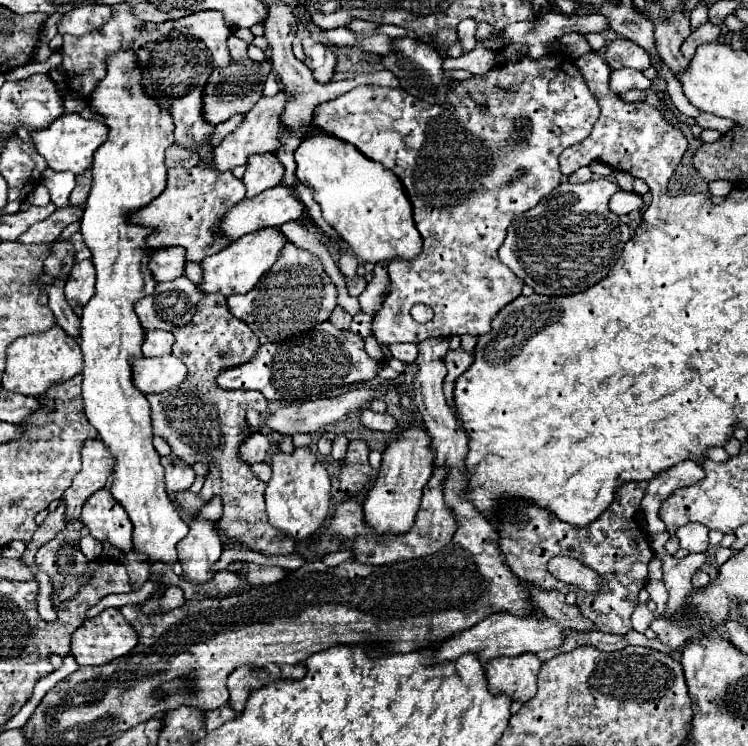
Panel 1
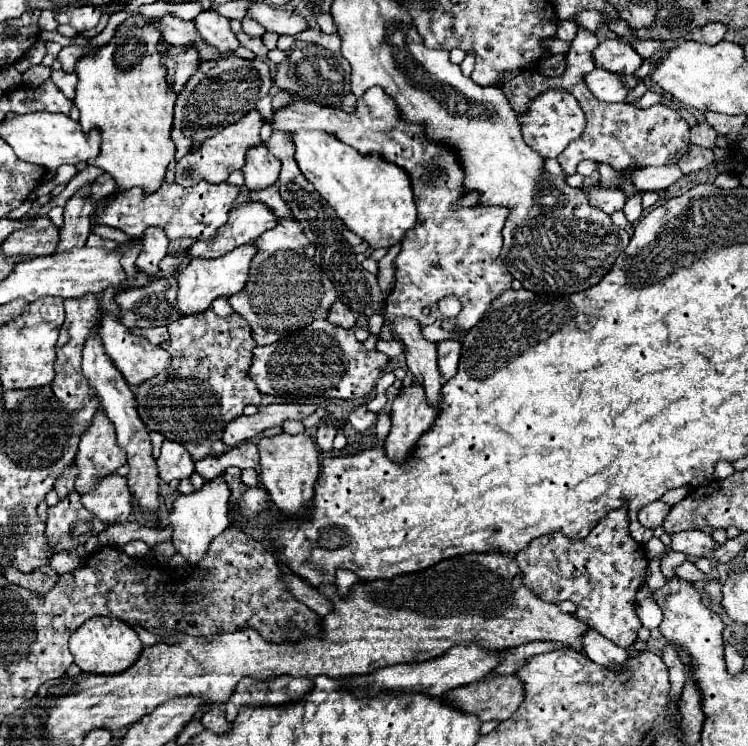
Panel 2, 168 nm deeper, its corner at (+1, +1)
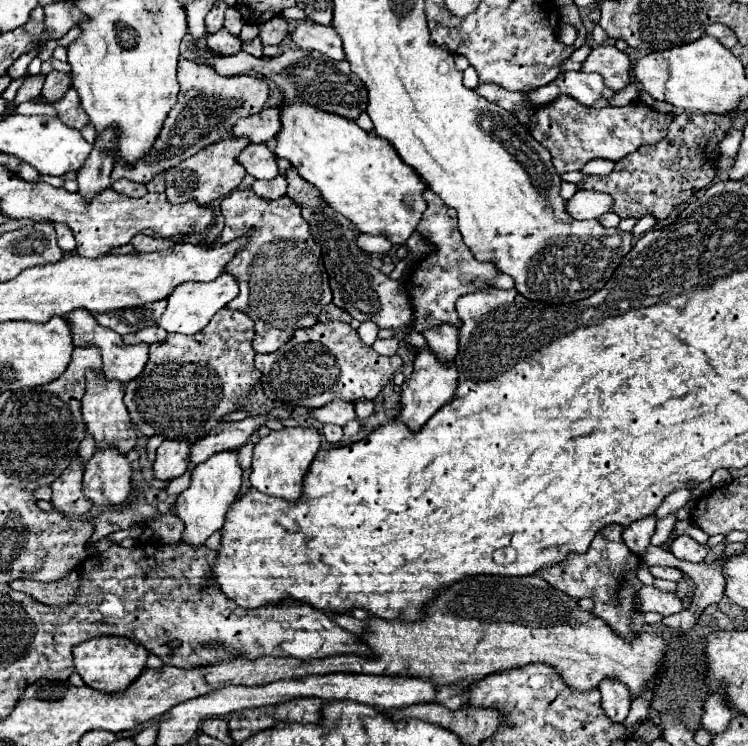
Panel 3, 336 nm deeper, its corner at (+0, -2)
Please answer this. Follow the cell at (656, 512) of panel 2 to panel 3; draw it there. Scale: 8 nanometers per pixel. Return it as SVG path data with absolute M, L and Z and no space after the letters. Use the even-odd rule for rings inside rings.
M648 516L644 520L638 520L636 524L630 524L622 532L622 540L636 556L642 558L646 554L646 548L650 546L650 538L654 534L654 528L656 528L656 516Z

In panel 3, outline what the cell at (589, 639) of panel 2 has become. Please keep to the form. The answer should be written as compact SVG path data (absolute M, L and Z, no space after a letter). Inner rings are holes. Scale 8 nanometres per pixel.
M604 680L604 684L600 684L600 696L604 714L612 722L622 724L630 712L630 700L628 692L624 692L624 684L616 684L616 680Z

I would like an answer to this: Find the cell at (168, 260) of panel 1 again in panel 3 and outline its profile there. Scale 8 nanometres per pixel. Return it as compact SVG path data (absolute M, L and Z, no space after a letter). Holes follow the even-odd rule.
M136 234L130 242L138 252L156 252L156 250L172 250L172 240L156 240L146 234Z

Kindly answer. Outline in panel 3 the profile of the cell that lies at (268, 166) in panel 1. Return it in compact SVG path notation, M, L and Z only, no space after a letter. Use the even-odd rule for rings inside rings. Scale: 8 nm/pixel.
M248 144L236 158L248 174L252 174L254 178L262 178L262 180L270 180L274 176L278 176L278 164L276 164L276 156L274 152L266 146L266 144Z

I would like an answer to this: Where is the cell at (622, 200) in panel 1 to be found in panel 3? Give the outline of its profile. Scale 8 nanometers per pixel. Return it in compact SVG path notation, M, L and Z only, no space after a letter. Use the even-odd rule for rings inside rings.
M578 190L570 200L566 200L566 212L576 220L600 218L602 214L610 212L610 206L612 198L594 190Z

